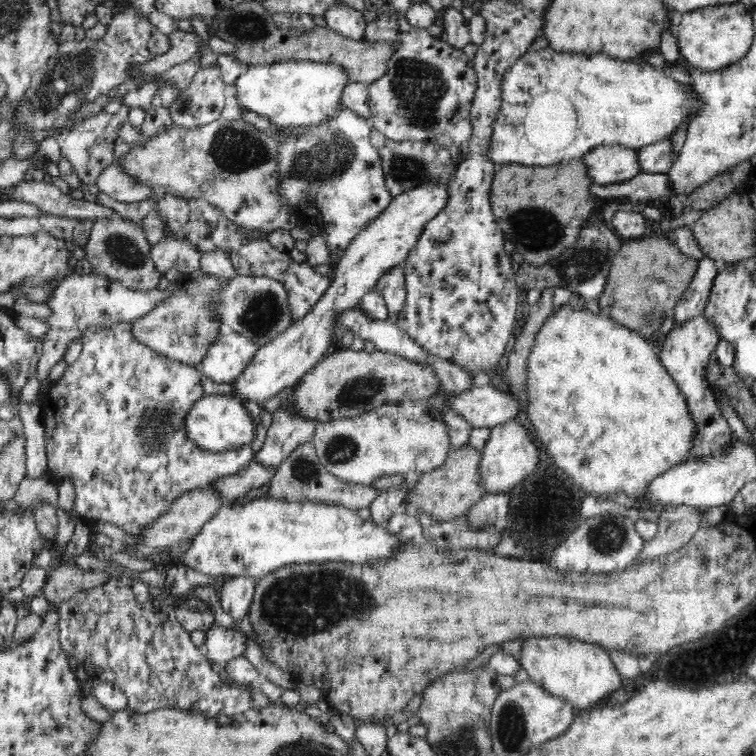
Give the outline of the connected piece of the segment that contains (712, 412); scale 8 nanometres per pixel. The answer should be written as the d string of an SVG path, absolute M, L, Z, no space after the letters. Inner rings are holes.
M704 313L678 321L666 335L666 343L661 358L661 365L668 370L669 377L680 387L684 393L689 410L693 413L693 424L696 425L696 434L692 438L692 450L688 452L690 457L708 457L712 453L722 452L731 444L734 436L728 422L722 415L714 388L710 386L706 378L706 366L710 356L716 351L721 342L720 329L712 322L712 317L704 316Z

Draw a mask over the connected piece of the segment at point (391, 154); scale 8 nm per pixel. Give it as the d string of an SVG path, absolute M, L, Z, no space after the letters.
M374 128L370 131L371 144L378 149L382 159L385 183L391 198L400 196L404 191L412 190L425 183L449 184L457 171L452 158L453 150L430 142L404 141L394 142Z

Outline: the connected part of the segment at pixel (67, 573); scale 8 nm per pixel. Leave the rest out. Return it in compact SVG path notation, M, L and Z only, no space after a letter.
M72 563L60 565L48 574L45 587L40 592L49 606L49 612L58 611L73 594L82 588L84 569Z

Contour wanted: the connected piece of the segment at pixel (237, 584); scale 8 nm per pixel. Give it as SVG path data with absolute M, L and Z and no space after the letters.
M248 577L228 578L221 590L220 606L235 621L247 621L257 580Z

